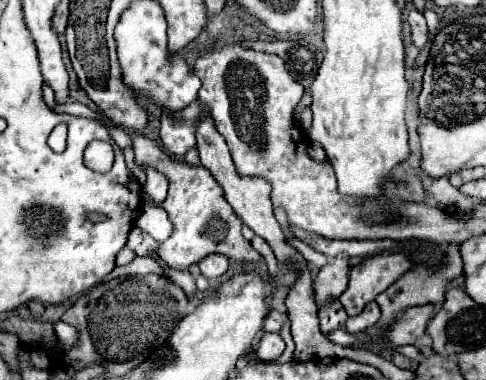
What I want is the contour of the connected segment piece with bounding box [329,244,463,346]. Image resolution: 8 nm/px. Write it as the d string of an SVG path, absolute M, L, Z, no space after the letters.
M449 244L445 246L445 254L449 254L449 262L441 262L439 268L429 268L429 266L421 266L421 268L413 268L409 272L405 272L401 278L397 278L385 292L381 292L381 296L377 298L377 304L381 304L381 322L373 328L369 328L365 334L347 334L343 328L337 328L333 332L329 332L329 338L335 342L335 344L341 344L341 346L353 346L357 340L369 340L369 338L381 338L387 324L393 322L393 316L399 314L401 310L409 308L409 306L415 306L415 304L435 304L435 302L441 302L443 300L443 292L447 288L447 284L463 274L463 262L461 262L461 256L459 256L459 246L457 244Z

